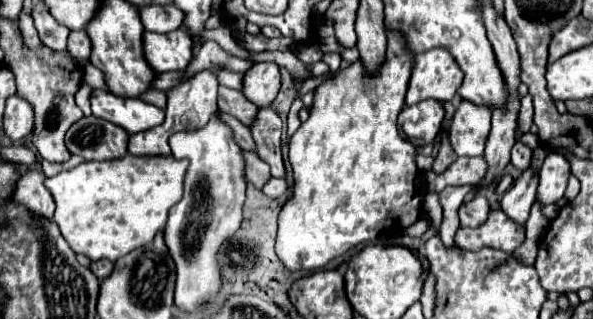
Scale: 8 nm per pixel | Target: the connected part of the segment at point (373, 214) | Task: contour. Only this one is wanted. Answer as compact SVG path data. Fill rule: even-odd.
M387 28L387 60L383 62L383 66L379 66L379 74L371 74L371 78L367 78L367 74L363 74L363 62L355 60L347 68L333 72L323 84L319 84L315 88L315 100L313 100L313 106L311 106L311 112L309 112L309 120L303 122L289 140L289 160L291 160L291 168L293 168L295 188L293 188L293 196L289 198L289 202L281 208L279 234L277 234L277 256L281 258L281 262L289 270L309 270L311 272L311 270L323 268L333 258L343 256L349 248L353 248L361 242L375 240L377 234L381 230L389 228L391 224L401 222L401 226L411 226L419 220L421 202L423 202L423 176L421 176L417 162L415 162L415 146L397 128L397 114L405 106L405 92L407 92L407 86L409 86L409 78L411 78L409 74L413 70L413 64L415 64L415 54L411 54L411 50L407 46L407 38L403 38L403 34L399 30Z

